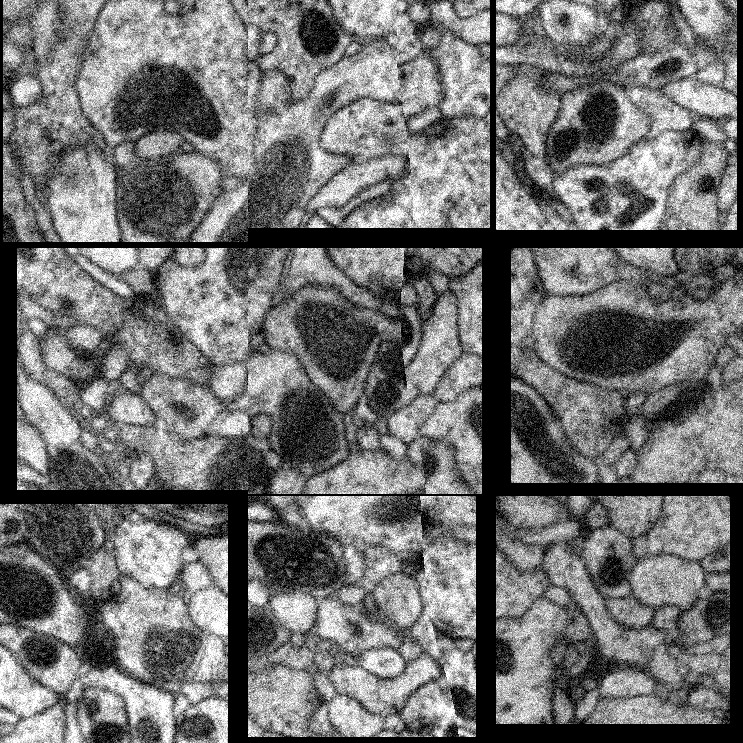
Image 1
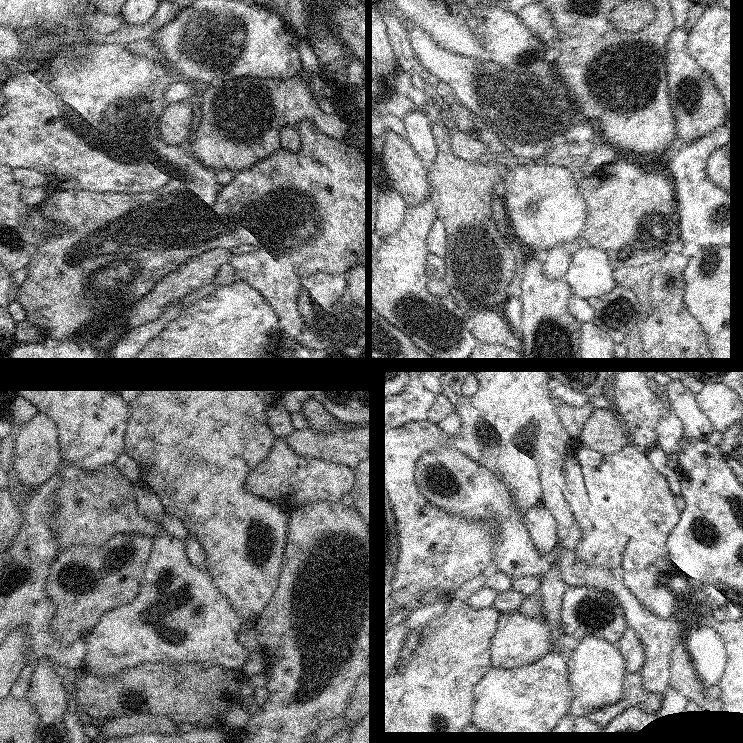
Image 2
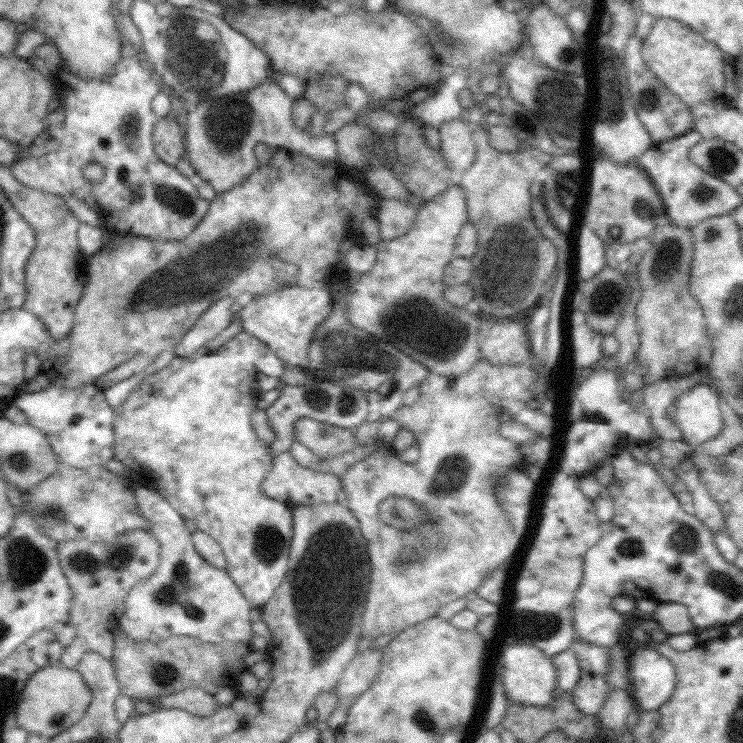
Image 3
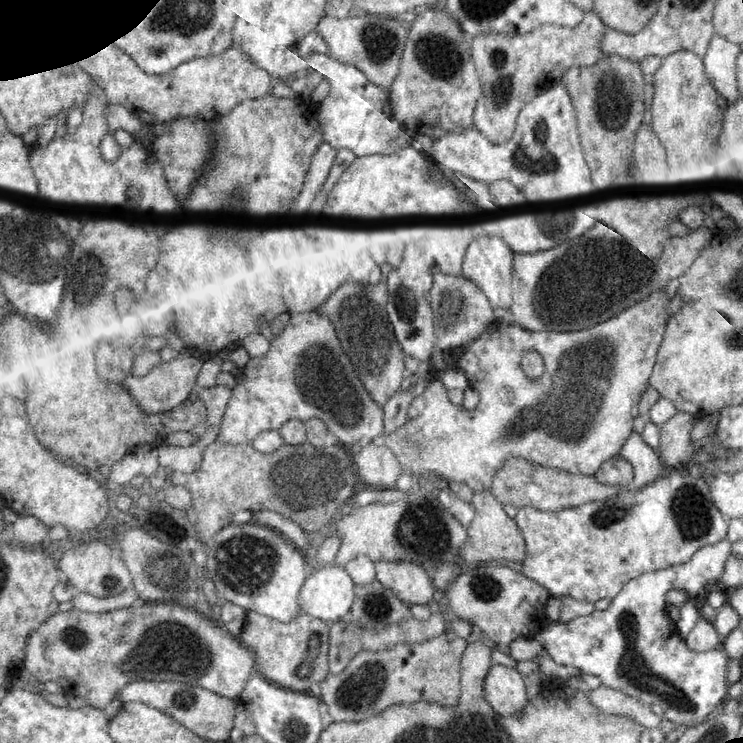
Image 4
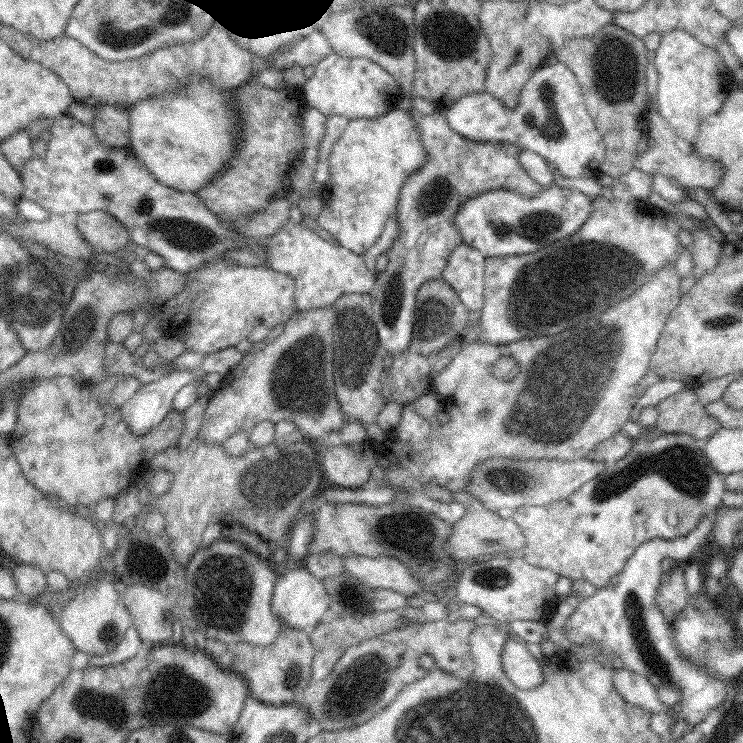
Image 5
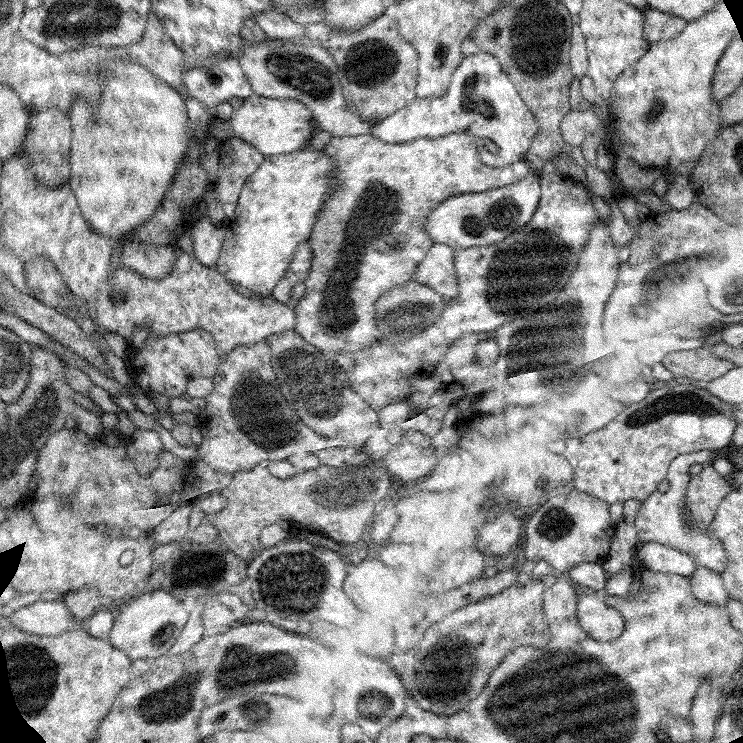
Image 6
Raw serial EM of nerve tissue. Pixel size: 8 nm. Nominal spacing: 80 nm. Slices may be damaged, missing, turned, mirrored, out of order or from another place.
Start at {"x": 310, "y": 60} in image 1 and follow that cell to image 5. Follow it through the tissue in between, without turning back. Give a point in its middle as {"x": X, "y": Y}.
{"x": 94, "y": 81}

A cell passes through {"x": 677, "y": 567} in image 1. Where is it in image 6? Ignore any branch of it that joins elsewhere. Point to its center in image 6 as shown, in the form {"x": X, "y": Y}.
{"x": 738, "y": 385}

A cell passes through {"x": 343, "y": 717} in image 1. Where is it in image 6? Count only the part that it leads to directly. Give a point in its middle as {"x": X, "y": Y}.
{"x": 596, "y": 618}

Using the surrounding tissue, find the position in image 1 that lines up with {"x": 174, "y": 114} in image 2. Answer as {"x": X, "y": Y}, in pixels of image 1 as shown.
{"x": 152, "y": 141}

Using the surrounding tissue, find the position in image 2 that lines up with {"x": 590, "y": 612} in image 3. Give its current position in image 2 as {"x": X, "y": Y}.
{"x": 640, "y": 585}

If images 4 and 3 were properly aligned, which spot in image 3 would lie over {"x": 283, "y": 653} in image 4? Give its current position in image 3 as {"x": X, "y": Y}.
{"x": 619, "y": 199}

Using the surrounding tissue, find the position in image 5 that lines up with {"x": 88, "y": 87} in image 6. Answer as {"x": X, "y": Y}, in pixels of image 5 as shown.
{"x": 137, "y": 82}

